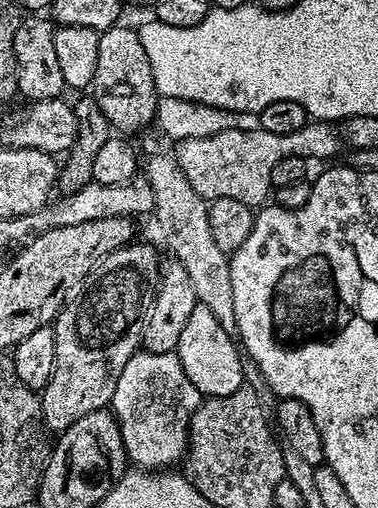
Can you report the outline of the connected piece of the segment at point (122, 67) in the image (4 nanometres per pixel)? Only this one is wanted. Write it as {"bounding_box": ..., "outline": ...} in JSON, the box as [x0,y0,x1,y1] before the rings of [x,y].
{"bounding_box":[92,24,160,136],"outline":[[[125,24],[110,26],[99,33],[98,39],[100,52],[96,56],[92,97],[114,130],[131,136],[154,122],[154,113],[158,107],[160,95],[154,83],[152,68],[148,64],[148,56],[140,44],[137,29],[129,30]]]}

